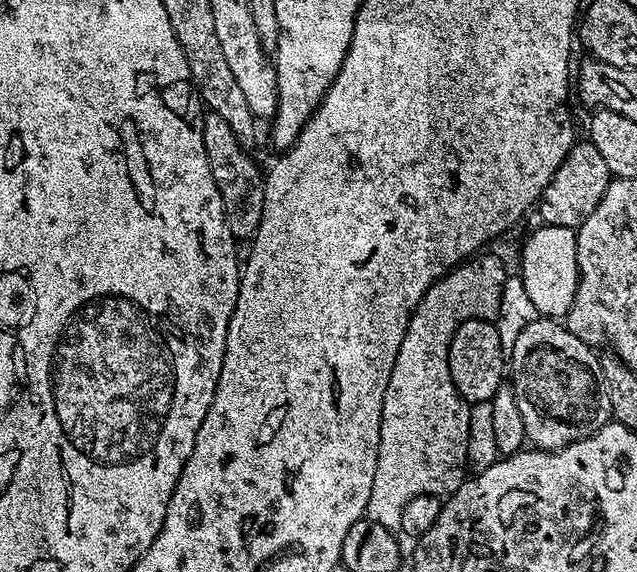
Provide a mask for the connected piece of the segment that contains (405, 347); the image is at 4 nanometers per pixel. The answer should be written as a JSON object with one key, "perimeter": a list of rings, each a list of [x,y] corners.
{"perimeter":[[[484,254],[476,255],[474,258],[468,259],[466,262],[459,265],[458,268],[452,268],[446,276],[442,276],[440,280],[435,281],[431,285],[428,292],[423,293],[421,302],[415,311],[411,313],[411,321],[405,330],[405,338],[401,338],[401,350],[397,350],[397,362],[393,362],[393,374],[389,378],[389,386],[383,395],[383,409],[381,410],[381,430],[379,431],[379,449],[377,450],[377,474],[373,474],[373,490],[369,490],[369,502],[367,503],[366,519],[380,523],[385,526],[386,530],[398,533],[401,526],[401,510],[405,508],[407,503],[417,496],[430,495],[446,498],[451,493],[457,491],[463,485],[465,479],[465,469],[467,463],[467,439],[469,438],[469,418],[471,410],[466,400],[459,395],[459,391],[453,386],[451,375],[449,374],[449,362],[447,361],[447,348],[451,345],[453,334],[457,330],[457,326],[462,320],[477,320],[485,319],[494,321],[499,315],[499,307],[501,306],[501,290],[505,286],[509,269],[502,264],[495,256],[483,256]]]}

